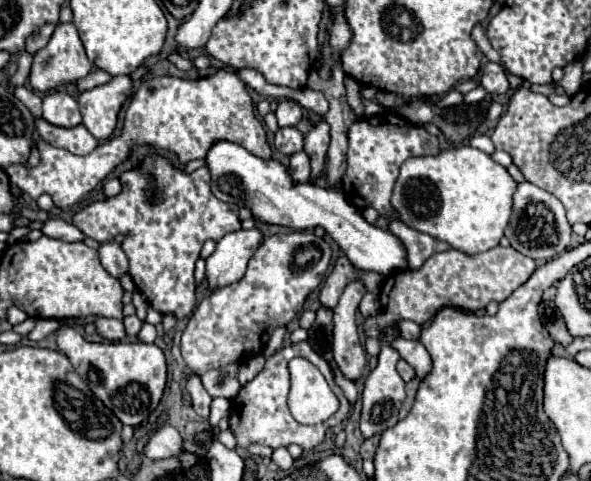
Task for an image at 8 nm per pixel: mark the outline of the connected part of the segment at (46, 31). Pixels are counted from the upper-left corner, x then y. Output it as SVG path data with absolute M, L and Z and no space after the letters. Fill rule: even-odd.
M46 24L46 26L42 26L36 34L32 34L32 36L26 40L26 50L28 50L30 54L34 54L36 50L44 48L44 46L48 44L48 40L50 40L54 28L56 28L54 24Z

